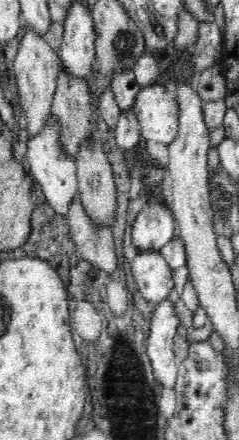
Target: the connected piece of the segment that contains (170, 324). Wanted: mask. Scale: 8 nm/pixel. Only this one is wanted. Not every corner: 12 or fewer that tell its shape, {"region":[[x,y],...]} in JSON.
{"region":[[155,304],[146,352],[157,383],[174,389],[180,319]]}

